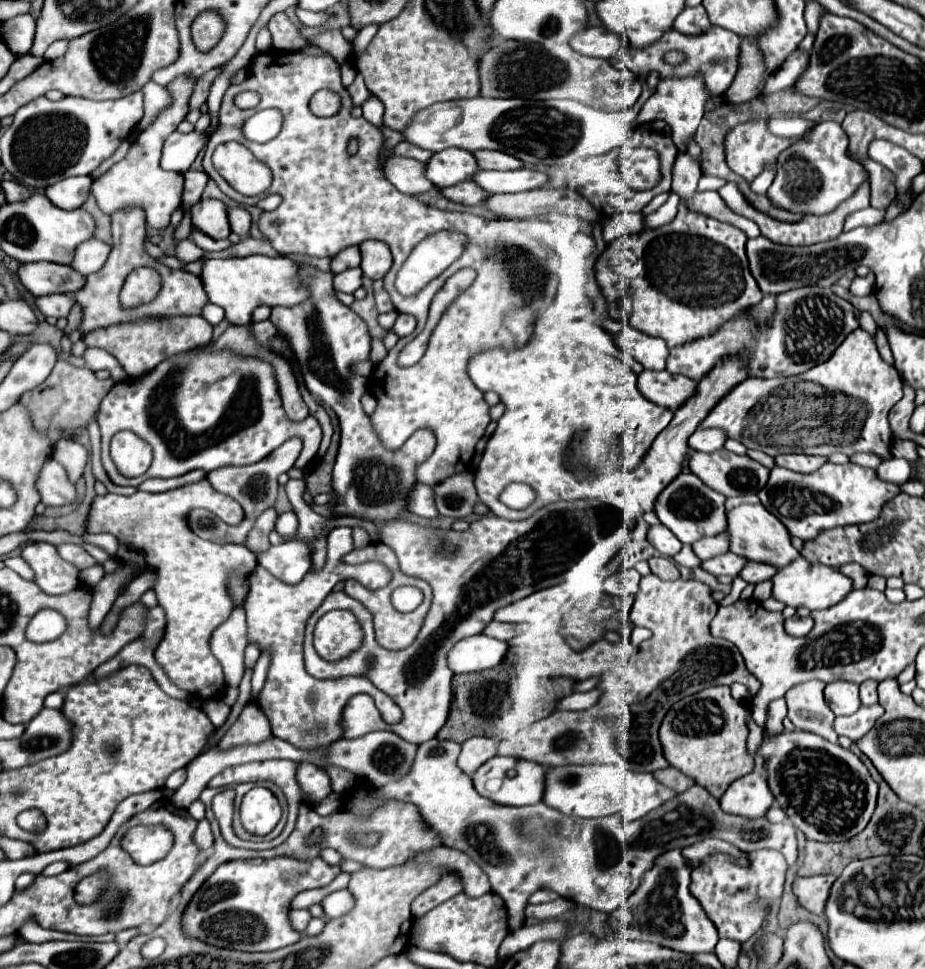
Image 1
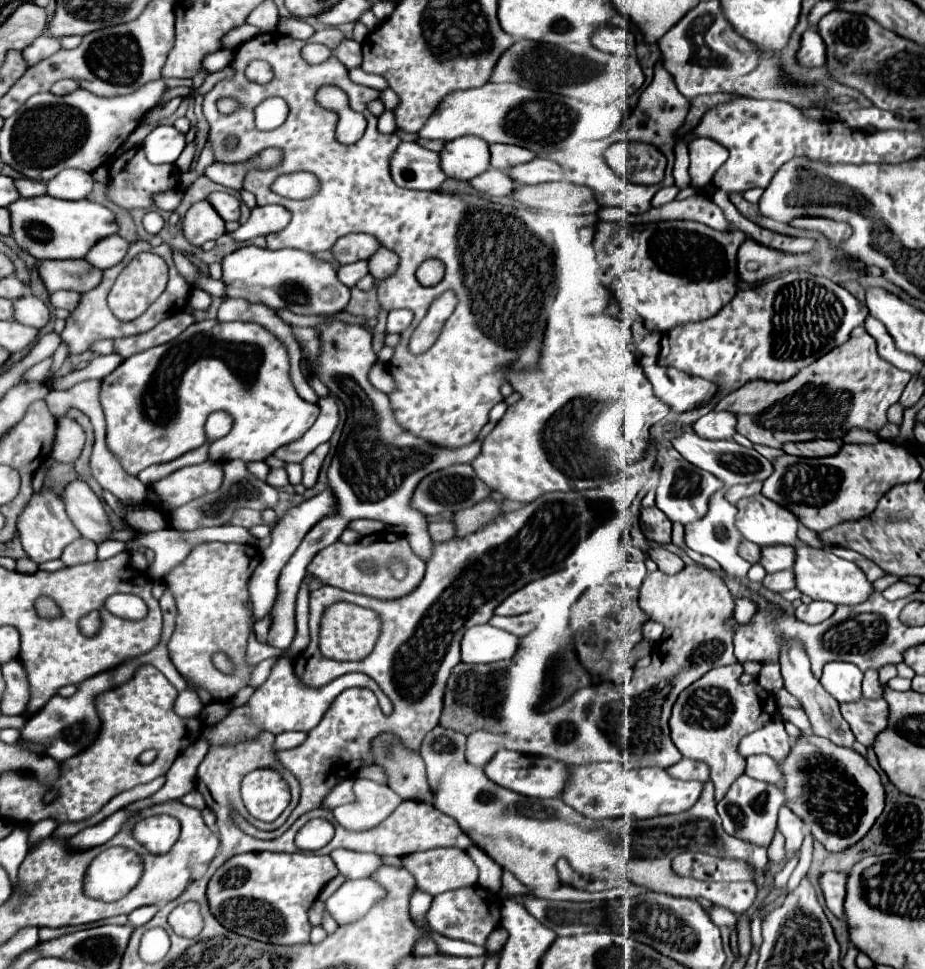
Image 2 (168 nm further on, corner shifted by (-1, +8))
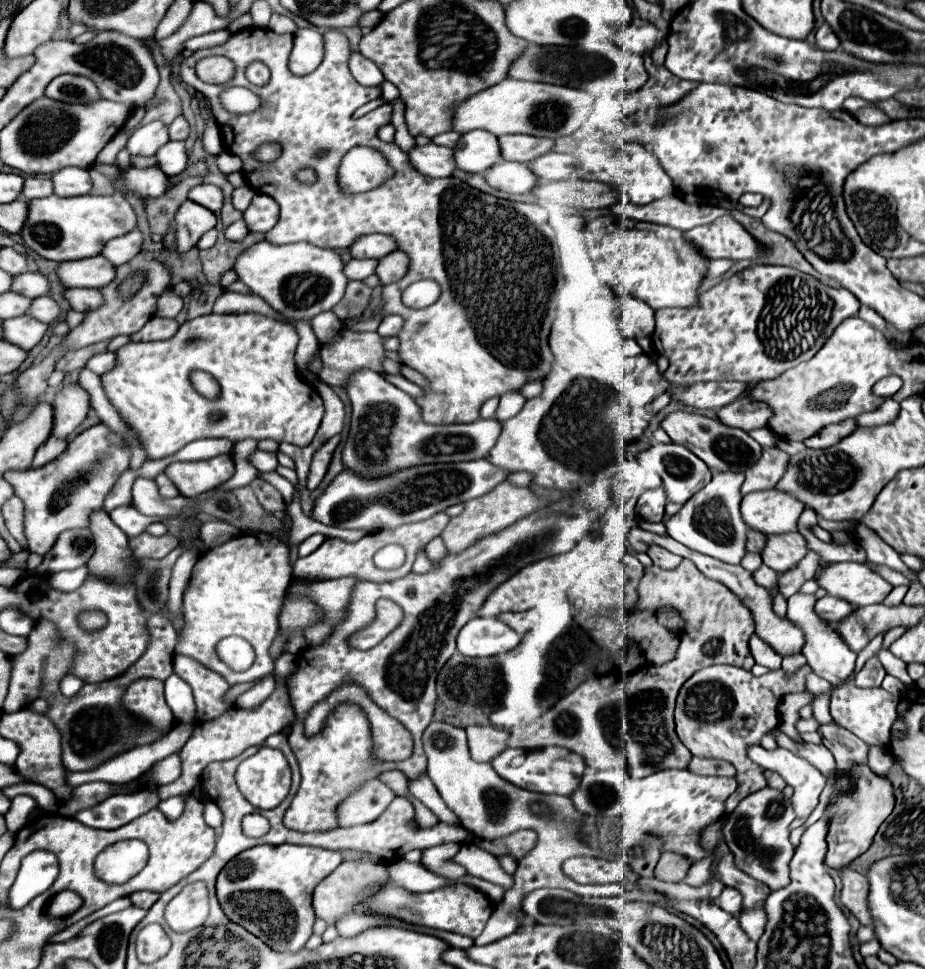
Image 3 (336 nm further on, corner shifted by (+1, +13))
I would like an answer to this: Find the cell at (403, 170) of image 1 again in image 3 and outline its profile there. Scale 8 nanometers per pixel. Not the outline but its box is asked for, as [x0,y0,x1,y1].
[409,144,457,178]

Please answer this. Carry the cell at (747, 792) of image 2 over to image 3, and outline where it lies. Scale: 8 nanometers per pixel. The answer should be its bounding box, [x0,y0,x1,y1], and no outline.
[723,788,795,890]

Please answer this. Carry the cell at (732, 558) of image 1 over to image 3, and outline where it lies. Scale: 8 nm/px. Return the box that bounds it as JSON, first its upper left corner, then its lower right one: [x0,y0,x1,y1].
[747,530,765,552]

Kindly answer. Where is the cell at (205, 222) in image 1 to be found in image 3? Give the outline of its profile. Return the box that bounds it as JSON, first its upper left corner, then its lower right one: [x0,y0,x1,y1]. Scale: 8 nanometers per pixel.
[175,200,217,254]

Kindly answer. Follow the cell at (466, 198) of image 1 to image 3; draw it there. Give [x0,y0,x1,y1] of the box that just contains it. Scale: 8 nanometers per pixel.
[485,162,539,194]

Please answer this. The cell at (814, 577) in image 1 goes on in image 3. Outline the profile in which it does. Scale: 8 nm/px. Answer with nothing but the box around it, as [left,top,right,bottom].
[815,562,893,608]

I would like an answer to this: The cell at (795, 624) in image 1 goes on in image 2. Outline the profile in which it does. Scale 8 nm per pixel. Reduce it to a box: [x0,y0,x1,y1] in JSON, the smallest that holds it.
[795,601,835,625]

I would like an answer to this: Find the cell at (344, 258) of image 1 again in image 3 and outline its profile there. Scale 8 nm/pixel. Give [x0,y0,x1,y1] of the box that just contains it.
[351,234,397,260]

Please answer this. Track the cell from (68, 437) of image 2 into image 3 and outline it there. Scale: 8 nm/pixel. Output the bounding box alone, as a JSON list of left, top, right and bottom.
[53,384,89,438]

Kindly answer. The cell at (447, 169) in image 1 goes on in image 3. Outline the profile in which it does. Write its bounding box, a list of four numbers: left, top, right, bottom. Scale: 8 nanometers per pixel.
[455,130,501,172]

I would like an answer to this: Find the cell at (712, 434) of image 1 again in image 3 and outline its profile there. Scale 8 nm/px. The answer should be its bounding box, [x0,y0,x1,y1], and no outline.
[717,398,773,432]

